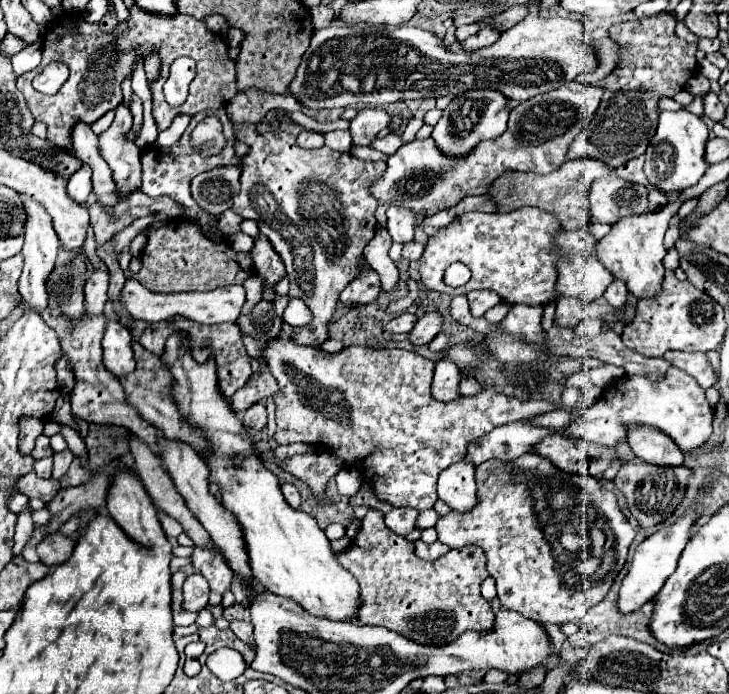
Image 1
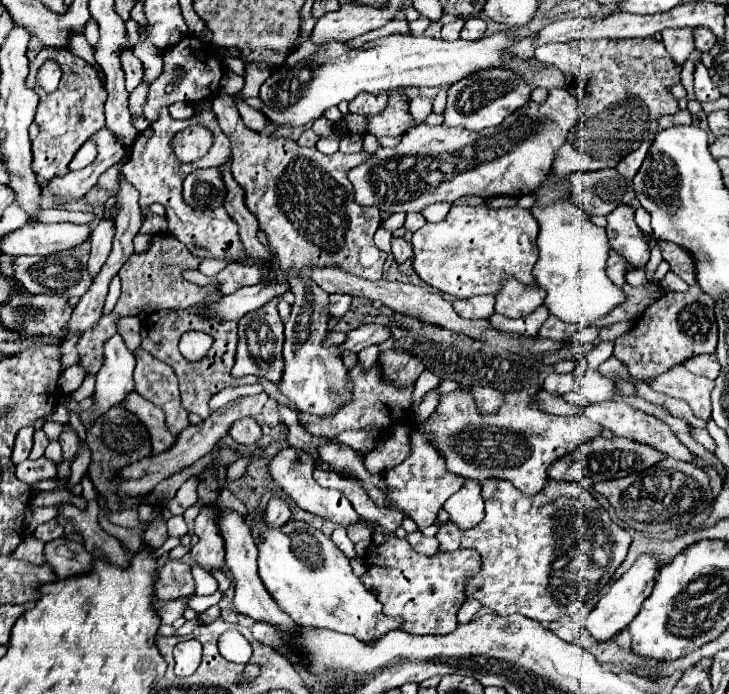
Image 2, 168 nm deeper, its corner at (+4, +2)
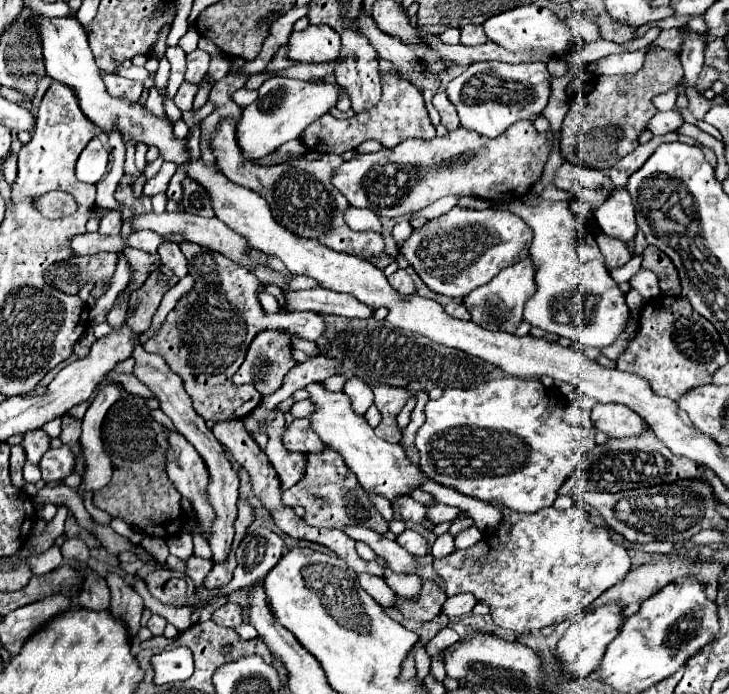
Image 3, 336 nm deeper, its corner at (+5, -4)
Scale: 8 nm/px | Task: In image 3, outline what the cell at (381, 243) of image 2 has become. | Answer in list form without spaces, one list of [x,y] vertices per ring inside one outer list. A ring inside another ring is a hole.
[[[349,207],[345,219],[347,219],[347,225],[349,225],[351,229],[355,229],[355,231],[373,231],[373,229],[375,229],[377,233],[381,233],[381,221],[379,221],[379,217],[377,217],[373,211],[369,211],[369,209]]]

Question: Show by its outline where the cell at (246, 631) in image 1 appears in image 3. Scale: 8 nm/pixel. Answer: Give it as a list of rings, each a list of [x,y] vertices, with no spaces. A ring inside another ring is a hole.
[[[225,603],[211,615],[211,619],[221,627],[237,627],[243,621],[243,609],[237,603]]]

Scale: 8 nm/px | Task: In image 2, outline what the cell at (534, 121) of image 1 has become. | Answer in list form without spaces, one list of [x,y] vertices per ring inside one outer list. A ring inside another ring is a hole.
[[[554,89],[548,91],[544,103],[530,101],[528,105],[524,105],[524,109],[516,109],[516,113],[508,115],[504,123],[500,123],[498,127],[484,129],[480,133],[466,131],[462,127],[452,127],[452,129],[430,127],[424,123],[412,127],[402,137],[400,145],[392,149],[384,149],[384,147],[378,149],[368,163],[358,165],[348,173],[348,179],[356,191],[356,203],[378,205],[378,209],[384,213],[398,213],[398,211],[422,213],[428,205],[452,203],[462,195],[478,195],[478,197],[528,195],[552,173],[554,155],[564,145],[568,131],[578,121],[582,111],[584,109],[578,97],[574,97],[566,89]]]

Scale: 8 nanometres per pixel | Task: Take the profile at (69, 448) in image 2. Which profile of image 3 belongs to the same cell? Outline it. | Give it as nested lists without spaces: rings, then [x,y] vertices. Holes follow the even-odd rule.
[[[63,415],[61,423],[63,423],[61,441],[63,441],[63,445],[73,447],[79,441],[79,435],[81,435],[81,421],[75,419],[73,415]]]

